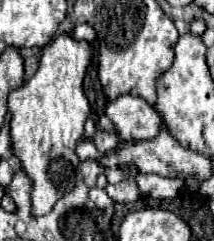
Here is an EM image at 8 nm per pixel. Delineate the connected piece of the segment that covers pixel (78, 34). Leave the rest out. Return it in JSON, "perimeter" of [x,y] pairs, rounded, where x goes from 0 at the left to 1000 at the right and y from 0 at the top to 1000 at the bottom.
{"perimeter":[[[388,95],[388,104],[350,104],[350,120],[332,129],[332,154],[350,170],[407,170],[407,178],[425,178],[444,162],[444,129],[407,95]]]}

